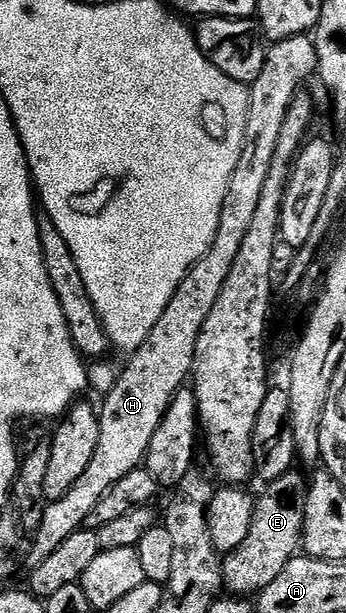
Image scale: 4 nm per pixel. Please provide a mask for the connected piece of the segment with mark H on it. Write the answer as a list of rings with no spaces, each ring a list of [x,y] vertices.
[[[310,34],[276,39],[268,46],[265,65],[261,65],[257,81],[249,85],[247,92],[249,109],[241,157],[237,157],[237,169],[233,169],[229,189],[225,189],[225,201],[221,205],[213,245],[209,245],[205,257],[191,266],[177,293],[173,293],[169,305],[165,305],[165,313],[161,313],[157,325],[149,329],[149,337],[141,341],[136,351],[130,352],[128,359],[131,360],[124,365],[123,372],[108,389],[103,407],[98,408],[101,437],[97,437],[93,461],[89,461],[77,485],[73,485],[65,497],[52,499],[44,506],[41,525],[31,545],[29,559],[32,564],[45,561],[45,557],[49,557],[49,553],[53,553],[53,549],[65,541],[65,537],[73,537],[73,533],[83,527],[85,517],[93,513],[97,501],[101,501],[101,497],[105,497],[105,493],[109,493],[109,489],[113,489],[113,485],[117,485],[125,473],[133,473],[144,466],[149,441],[153,441],[153,433],[157,433],[172,397],[184,387],[195,370],[197,337],[201,337],[201,325],[205,325],[209,318],[209,312],[225,286],[225,277],[229,277],[229,269],[233,269],[233,261],[257,214],[257,204],[261,202],[261,192],[273,162],[273,153],[277,153],[277,136],[281,134],[289,105],[293,103],[293,97],[304,90],[303,82],[316,74],[316,65],[317,49]]]

